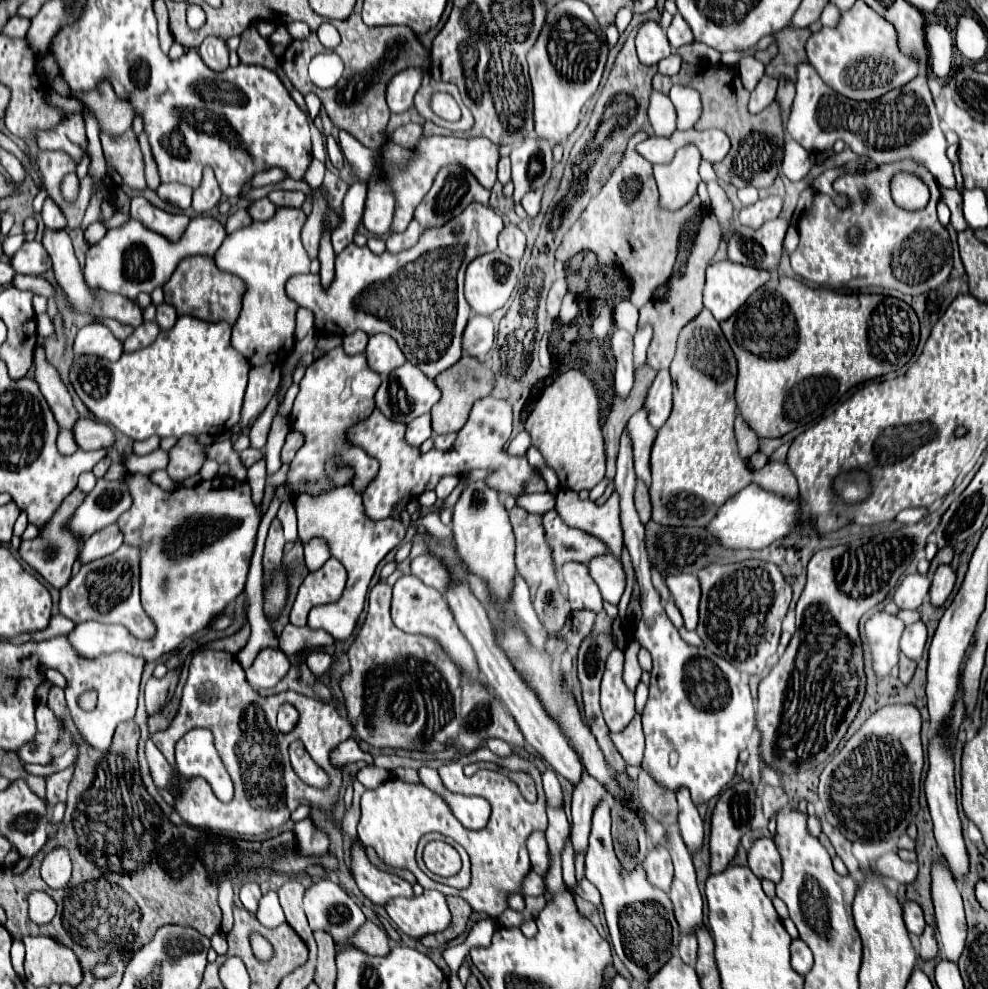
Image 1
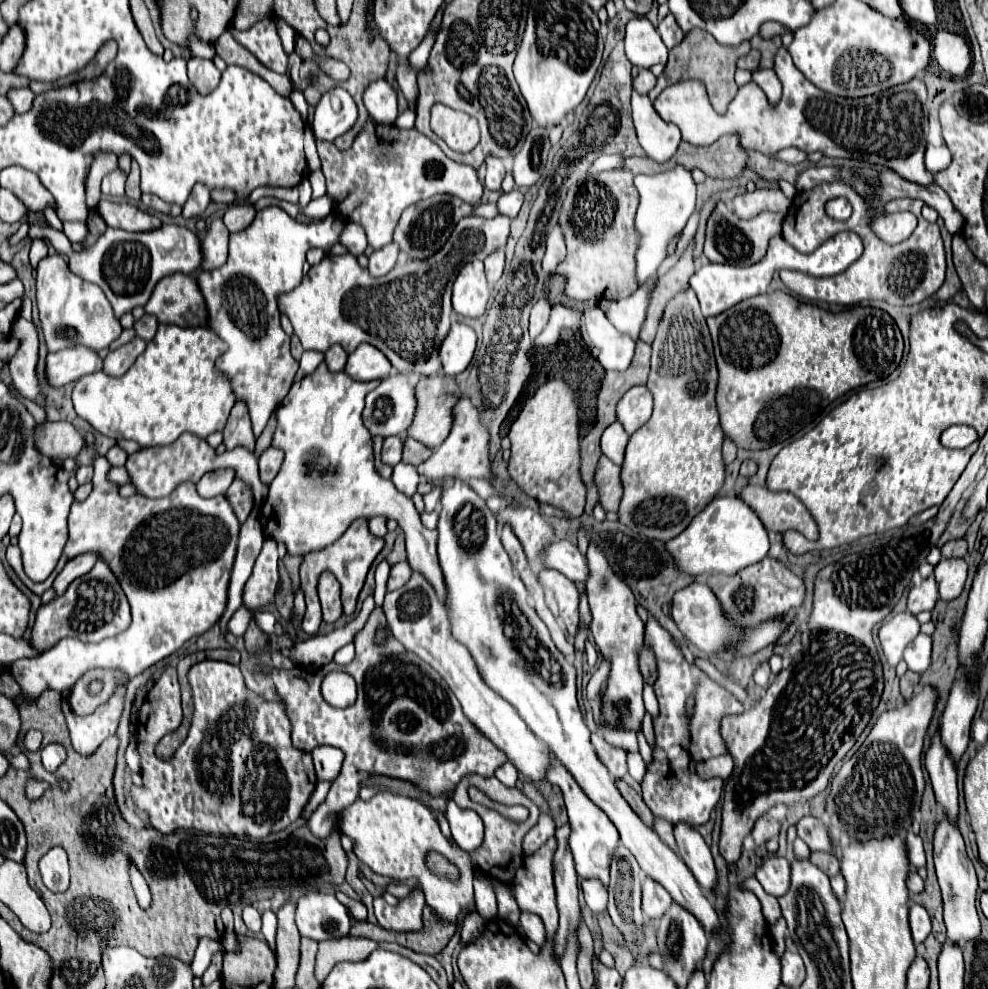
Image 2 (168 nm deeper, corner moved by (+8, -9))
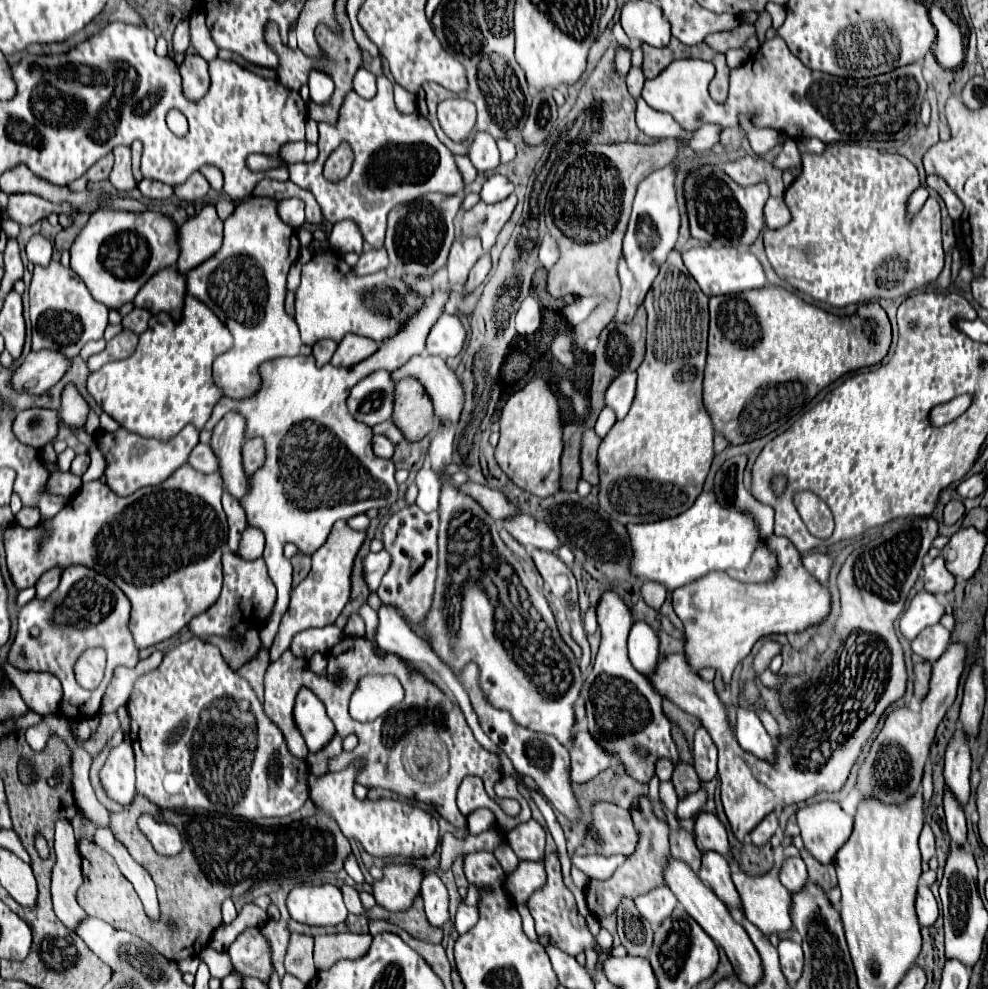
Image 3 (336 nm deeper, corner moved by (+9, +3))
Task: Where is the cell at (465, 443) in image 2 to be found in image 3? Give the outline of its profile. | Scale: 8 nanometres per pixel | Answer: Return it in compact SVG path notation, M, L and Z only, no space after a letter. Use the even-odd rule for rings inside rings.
M416 354L404 366L390 372L390 378L392 382L398 382L402 378L416 378L428 392L438 418L448 418L452 424L456 424L456 418L460 418L464 390L460 390L460 380L456 378L454 370L448 368L444 358Z

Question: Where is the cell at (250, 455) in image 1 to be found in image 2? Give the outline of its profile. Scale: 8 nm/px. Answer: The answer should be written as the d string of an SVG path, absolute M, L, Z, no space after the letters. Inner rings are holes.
M233 468L215 470L215 472L205 474L205 476L197 482L197 492L199 492L203 498L213 498L213 496L217 496L217 494L225 494L233 480L235 480L235 470L233 470Z

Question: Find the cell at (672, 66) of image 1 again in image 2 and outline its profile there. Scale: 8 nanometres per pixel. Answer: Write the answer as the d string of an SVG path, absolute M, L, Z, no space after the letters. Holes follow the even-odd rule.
M639 70L637 78L633 80L633 88L637 92L651 92L657 84L657 76L651 70Z

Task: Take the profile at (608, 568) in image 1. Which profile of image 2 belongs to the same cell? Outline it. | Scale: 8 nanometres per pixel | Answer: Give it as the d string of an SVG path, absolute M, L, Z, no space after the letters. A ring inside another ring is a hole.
M557 540L557 542L553 542L553 546L549 546L549 550L545 550L543 564L559 570L573 582L587 584L587 580L591 576L587 556L581 554L575 544L565 542L565 540Z

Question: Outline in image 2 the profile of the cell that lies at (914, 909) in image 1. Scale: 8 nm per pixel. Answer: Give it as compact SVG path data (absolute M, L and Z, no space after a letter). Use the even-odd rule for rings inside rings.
M913 904L909 908L909 926L911 926L913 942L921 944L927 938L927 934L931 932L931 920L929 920L929 914L923 906Z

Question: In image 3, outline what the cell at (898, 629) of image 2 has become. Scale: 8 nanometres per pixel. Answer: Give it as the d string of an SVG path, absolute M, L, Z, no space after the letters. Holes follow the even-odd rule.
M924 590L914 596L910 606L900 616L898 626L904 638L914 640L924 628L938 624L942 616L944 616L944 604L938 600L936 594Z

